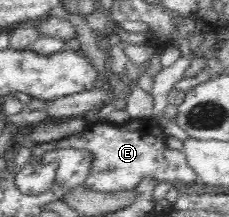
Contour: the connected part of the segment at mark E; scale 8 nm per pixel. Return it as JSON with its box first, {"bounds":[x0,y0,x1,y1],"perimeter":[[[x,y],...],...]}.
{"bounds":[31,118,197,193],"perimeter":[[[153,118],[131,119],[123,126],[111,125],[108,122],[88,122],[83,131],[59,141],[47,142],[31,148],[35,157],[58,149],[75,148],[91,152],[91,171],[82,184],[87,189],[103,193],[133,190],[143,179],[152,177],[156,183],[182,181],[191,184],[197,182],[197,174],[187,164],[183,150],[167,146],[168,135]]]}

